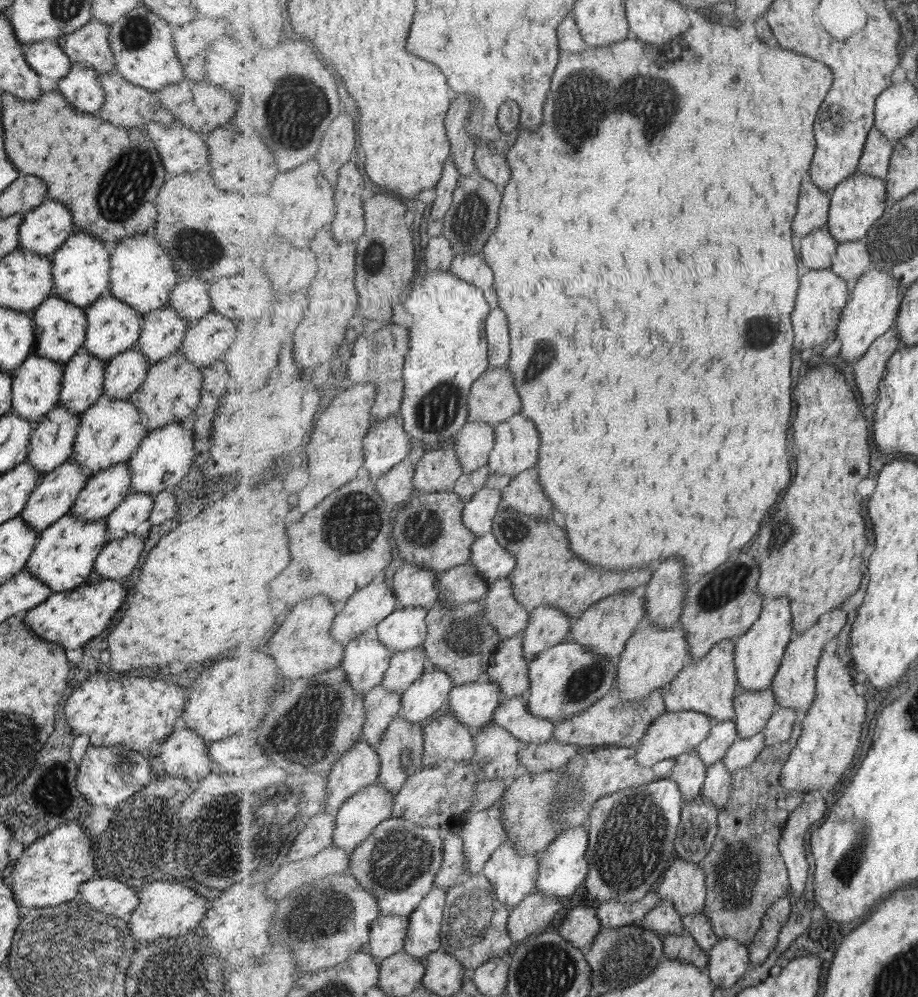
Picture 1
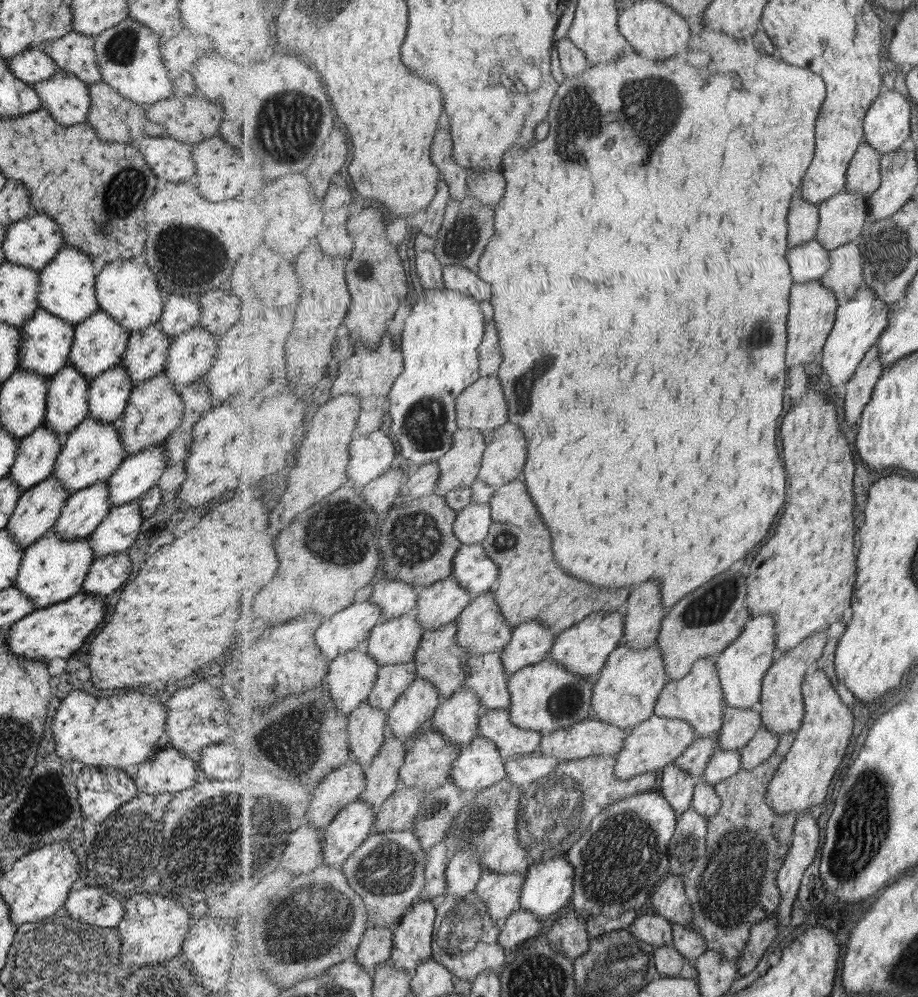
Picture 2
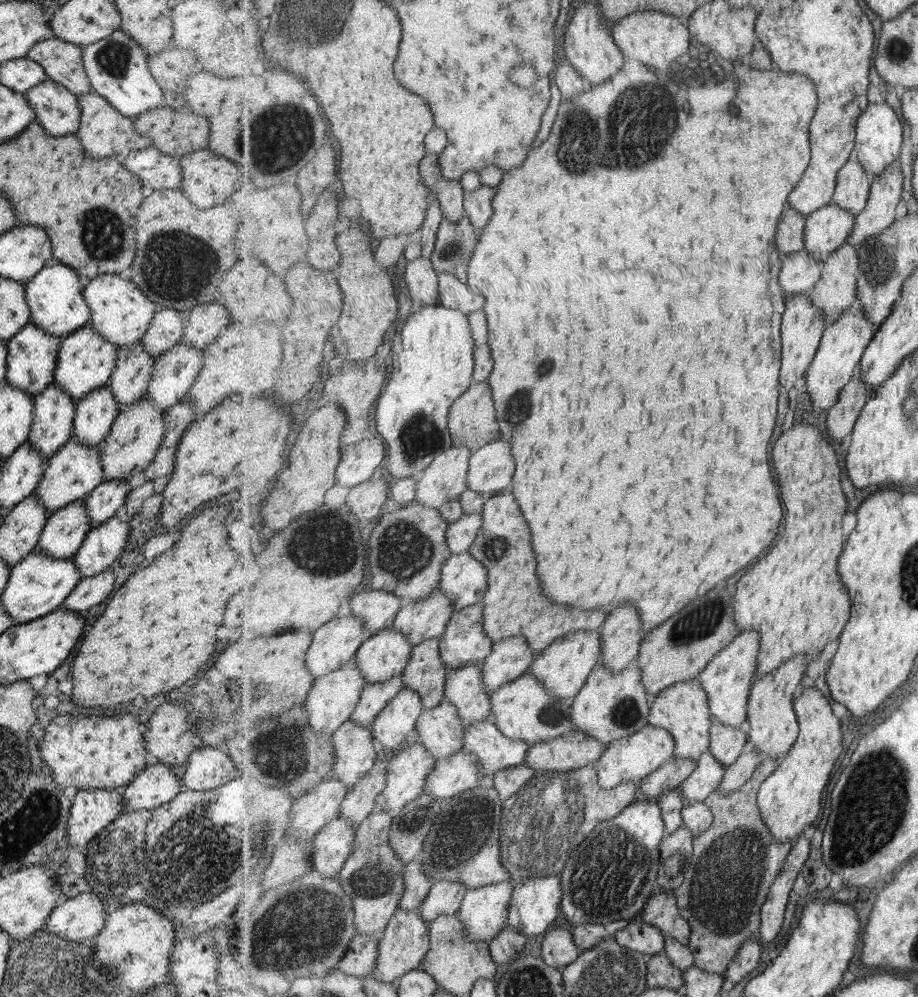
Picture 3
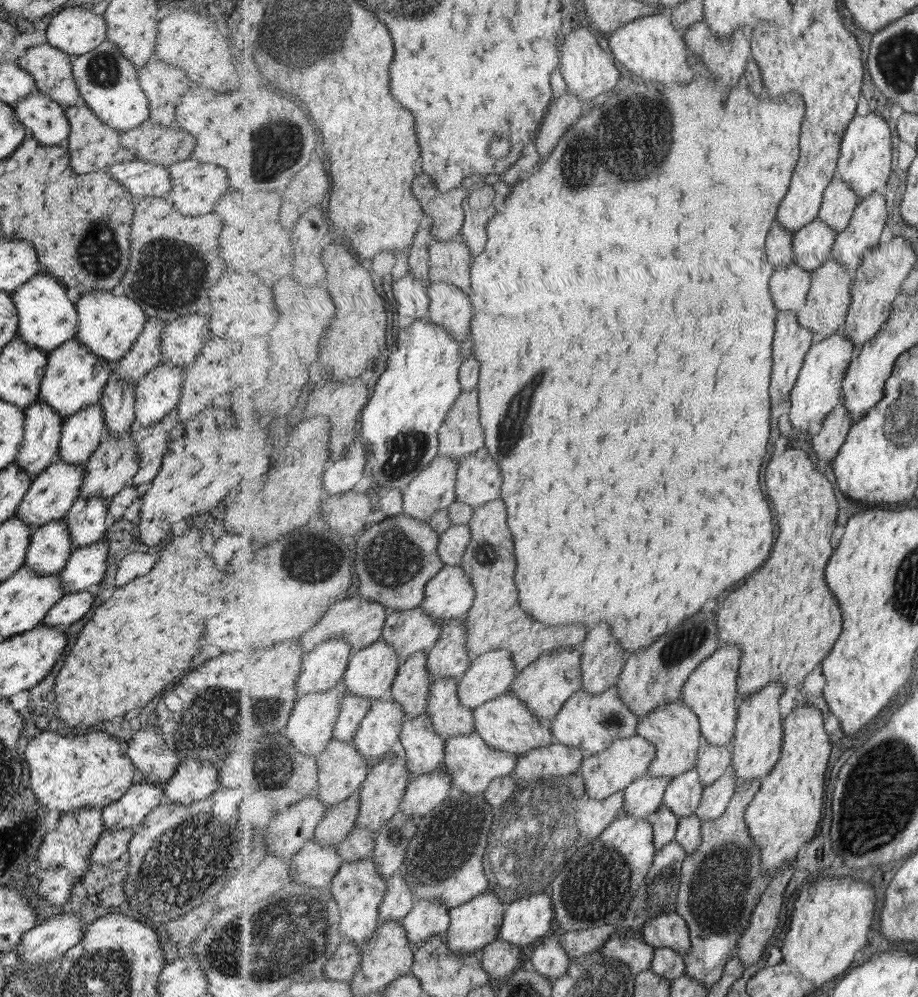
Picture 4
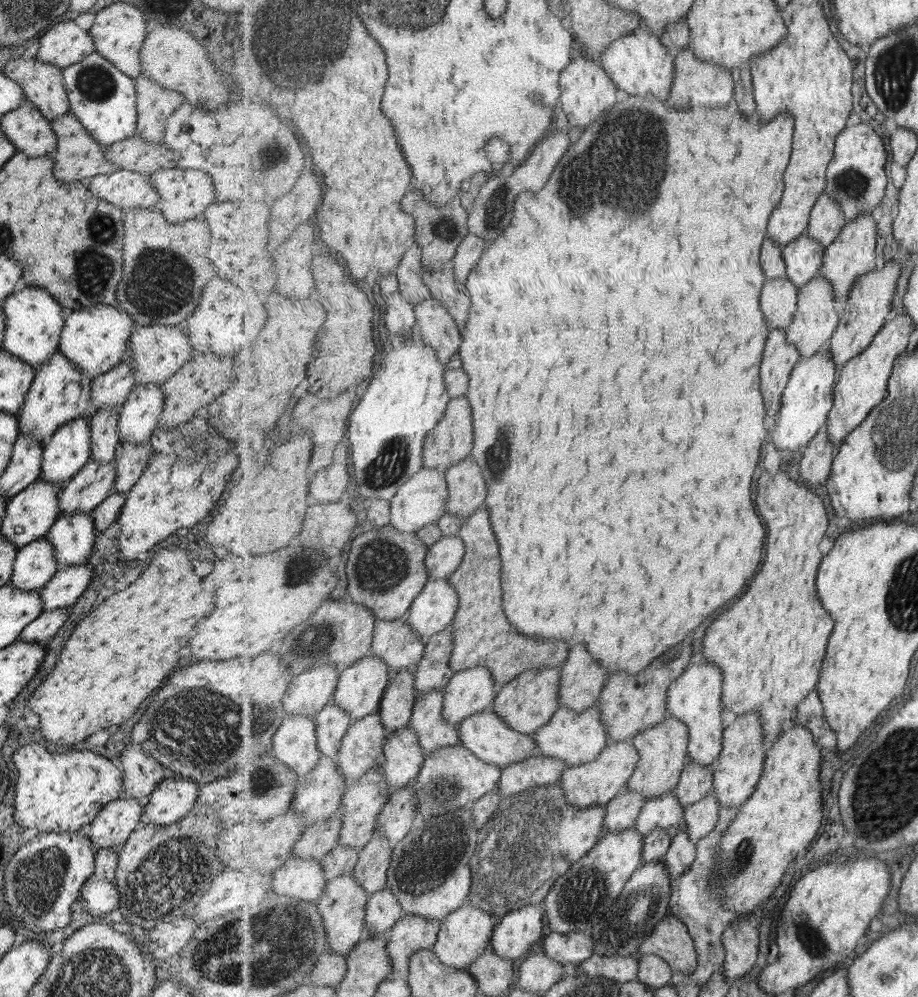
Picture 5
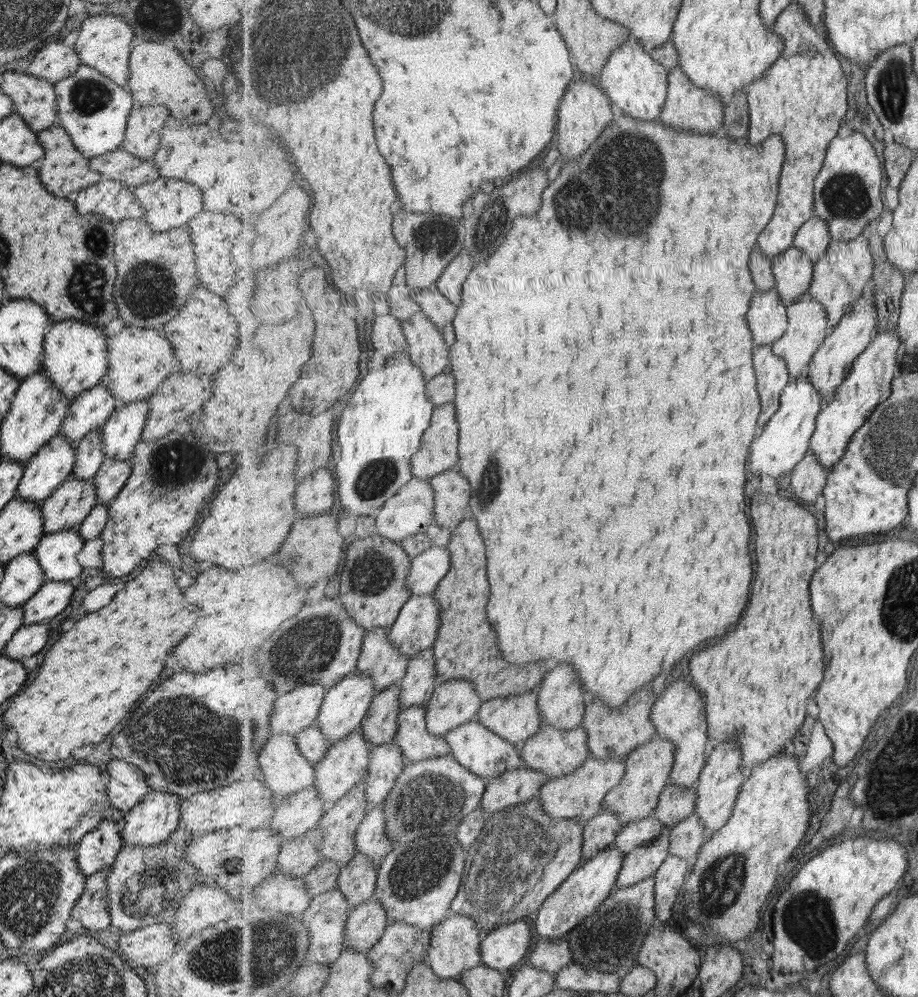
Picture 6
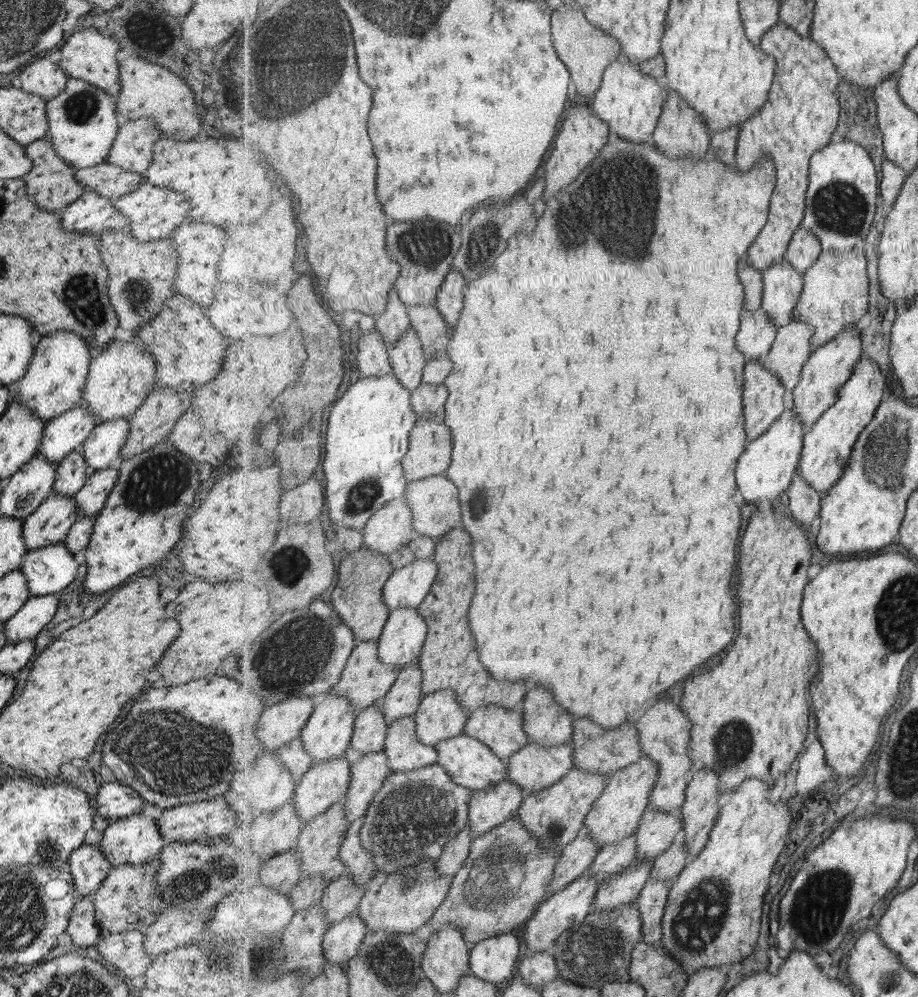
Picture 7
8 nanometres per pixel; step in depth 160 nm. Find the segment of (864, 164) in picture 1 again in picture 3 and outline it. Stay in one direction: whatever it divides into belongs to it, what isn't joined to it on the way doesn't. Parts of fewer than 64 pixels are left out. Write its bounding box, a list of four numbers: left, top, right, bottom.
[833,157,873,216]

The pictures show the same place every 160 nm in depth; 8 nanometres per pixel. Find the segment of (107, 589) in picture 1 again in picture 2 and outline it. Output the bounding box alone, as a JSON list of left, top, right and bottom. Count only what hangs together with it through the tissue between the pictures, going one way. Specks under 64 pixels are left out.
[5,593,106,660]

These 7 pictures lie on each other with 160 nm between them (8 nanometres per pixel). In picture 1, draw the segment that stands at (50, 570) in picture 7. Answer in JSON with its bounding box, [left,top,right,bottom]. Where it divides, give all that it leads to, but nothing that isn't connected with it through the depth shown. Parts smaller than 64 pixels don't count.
[127,421,193,493]

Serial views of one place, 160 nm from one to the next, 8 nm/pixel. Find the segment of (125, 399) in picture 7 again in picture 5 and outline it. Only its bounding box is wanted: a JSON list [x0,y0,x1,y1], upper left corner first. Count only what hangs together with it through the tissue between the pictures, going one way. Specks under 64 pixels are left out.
[125,325,194,387]

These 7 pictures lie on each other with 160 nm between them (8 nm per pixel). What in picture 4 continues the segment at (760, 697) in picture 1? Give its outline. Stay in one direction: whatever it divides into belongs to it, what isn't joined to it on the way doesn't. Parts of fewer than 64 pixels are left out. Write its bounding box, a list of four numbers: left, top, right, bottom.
[697,742,733,789]

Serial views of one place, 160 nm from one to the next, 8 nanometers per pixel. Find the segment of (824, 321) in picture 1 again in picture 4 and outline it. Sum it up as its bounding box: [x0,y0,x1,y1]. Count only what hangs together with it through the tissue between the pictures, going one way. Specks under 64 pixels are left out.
[771,310,816,426]

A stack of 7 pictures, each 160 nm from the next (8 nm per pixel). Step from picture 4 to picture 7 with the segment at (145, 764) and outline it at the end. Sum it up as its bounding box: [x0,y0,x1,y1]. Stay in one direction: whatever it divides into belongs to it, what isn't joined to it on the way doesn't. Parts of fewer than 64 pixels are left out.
[93,779,143,823]

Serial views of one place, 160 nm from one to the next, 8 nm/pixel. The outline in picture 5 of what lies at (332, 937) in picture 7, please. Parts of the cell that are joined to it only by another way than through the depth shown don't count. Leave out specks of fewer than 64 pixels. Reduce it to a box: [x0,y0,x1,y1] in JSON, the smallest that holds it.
[366,886,405,938]

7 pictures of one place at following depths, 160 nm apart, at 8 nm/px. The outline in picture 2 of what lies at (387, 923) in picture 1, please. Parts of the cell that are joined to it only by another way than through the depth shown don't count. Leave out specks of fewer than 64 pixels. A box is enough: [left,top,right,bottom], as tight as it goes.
[355,925,394,976]

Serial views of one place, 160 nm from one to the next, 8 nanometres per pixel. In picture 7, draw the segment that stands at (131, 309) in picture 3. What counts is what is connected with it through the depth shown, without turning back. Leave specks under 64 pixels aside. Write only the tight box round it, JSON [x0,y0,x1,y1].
[15,330,92,422]

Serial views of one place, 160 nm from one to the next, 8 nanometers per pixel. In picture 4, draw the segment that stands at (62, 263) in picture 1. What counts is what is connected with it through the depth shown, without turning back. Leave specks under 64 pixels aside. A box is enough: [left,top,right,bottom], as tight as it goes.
[10,273,77,354]

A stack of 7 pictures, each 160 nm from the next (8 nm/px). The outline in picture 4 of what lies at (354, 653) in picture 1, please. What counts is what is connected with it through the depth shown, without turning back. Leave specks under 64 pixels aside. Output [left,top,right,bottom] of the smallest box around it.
[283,681,350,757]

